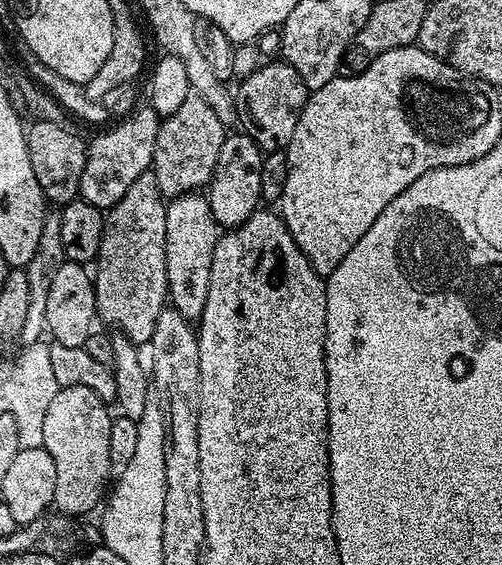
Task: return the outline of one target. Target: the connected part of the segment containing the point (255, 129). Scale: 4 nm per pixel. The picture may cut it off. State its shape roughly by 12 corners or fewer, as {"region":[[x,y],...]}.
{"region":[[270,60],[240,79],[240,129],[285,150],[307,97],[299,72]]}

